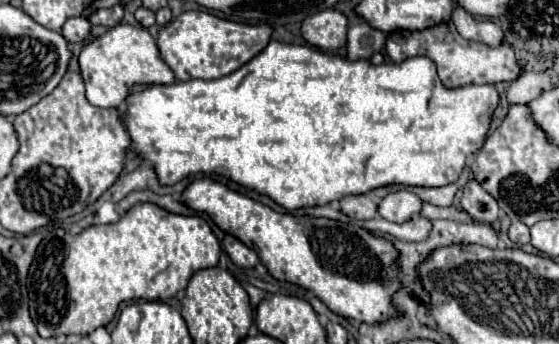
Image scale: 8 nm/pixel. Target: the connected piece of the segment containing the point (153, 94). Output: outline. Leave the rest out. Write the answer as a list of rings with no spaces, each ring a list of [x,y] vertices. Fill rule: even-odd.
[[[272,40],[260,56],[218,80],[132,88],[124,124],[136,152],[154,162],[162,184],[176,184],[198,172],[218,174],[270,196],[292,212],[328,206],[344,196],[366,194],[388,184],[446,186],[456,182],[466,168],[466,158],[484,146],[498,104],[500,94],[490,84],[446,88],[428,56],[376,66],[364,58],[348,60],[312,46]]]

